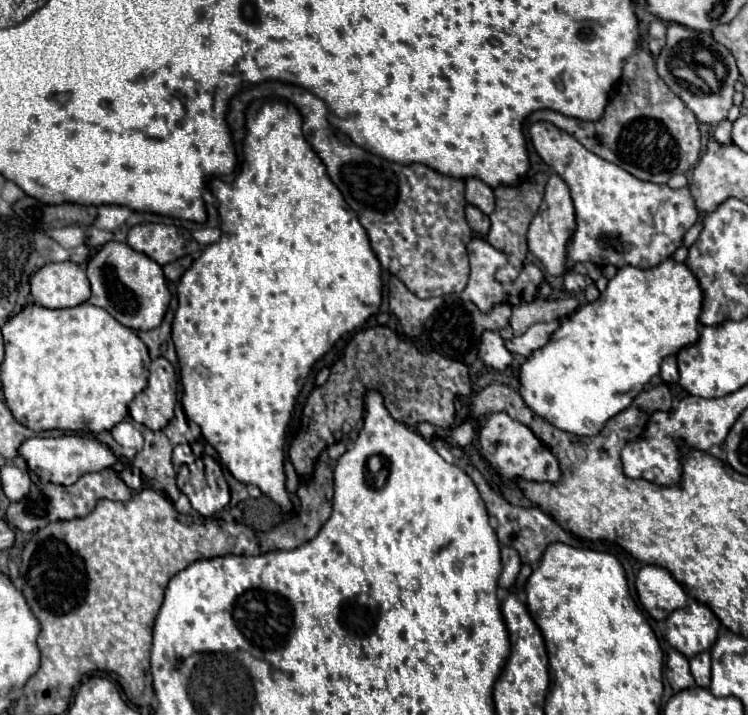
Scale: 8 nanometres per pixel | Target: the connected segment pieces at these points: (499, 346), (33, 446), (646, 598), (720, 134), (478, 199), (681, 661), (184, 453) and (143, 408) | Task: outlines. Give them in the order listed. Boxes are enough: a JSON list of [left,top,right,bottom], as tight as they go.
[[480,332,512,370],[18,434,116,486],[636,566,688,620],[713,119,732,144],[466,178,494,214],[664,650,694,692],[172,444,196,466],[130,358,176,430]]

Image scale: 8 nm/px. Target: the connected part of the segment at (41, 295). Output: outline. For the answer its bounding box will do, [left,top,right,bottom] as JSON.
[30,262,90,308]

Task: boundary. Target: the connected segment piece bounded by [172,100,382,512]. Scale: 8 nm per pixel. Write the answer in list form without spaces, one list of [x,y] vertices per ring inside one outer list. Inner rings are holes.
[[[268,100],[268,102],[254,102],[246,112],[246,140],[244,140],[244,162],[240,172],[232,182],[208,182],[208,188],[218,198],[218,212],[220,212],[220,240],[206,246],[202,256],[186,270],[178,286],[178,310],[172,322],[172,340],[176,346],[178,362],[180,362],[180,380],[184,388],[182,406],[186,416],[196,422],[202,430],[202,436],[208,440],[210,446],[218,452],[222,464],[230,470],[230,474],[242,482],[252,484],[262,490],[268,498],[272,498],[284,512],[292,510],[292,500],[286,490],[286,474],[284,474],[284,444],[286,444],[286,426],[290,414],[294,410],[296,396],[300,394],[306,376],[310,374],[314,362],[322,358],[344,334],[354,332],[362,326],[380,306],[382,300],[382,278],[380,278],[380,262],[370,248],[368,234],[364,232],[358,216],[346,208],[346,202],[340,190],[328,178],[328,172],[322,160],[316,156],[312,146],[304,140],[302,134],[302,116],[296,112],[294,104]]]

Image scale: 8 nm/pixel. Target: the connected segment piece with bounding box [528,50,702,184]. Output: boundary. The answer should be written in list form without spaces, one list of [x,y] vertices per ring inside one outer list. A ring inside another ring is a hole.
[[[640,50],[626,62],[622,80],[616,88],[614,98],[606,106],[604,118],[596,122],[582,122],[562,116],[554,110],[538,110],[528,120],[552,122],[560,130],[574,136],[596,156],[618,164],[640,180],[656,184],[666,184],[674,174],[688,172],[700,158],[702,142],[698,120],[692,110],[668,88],[668,84],[660,80],[654,58],[646,50]]]

